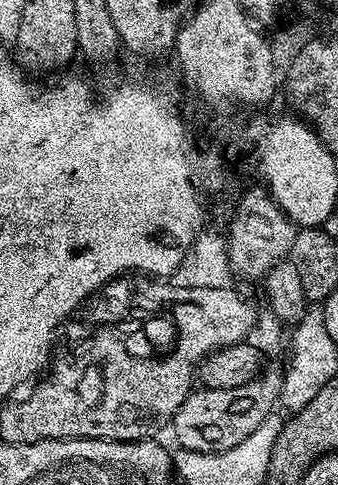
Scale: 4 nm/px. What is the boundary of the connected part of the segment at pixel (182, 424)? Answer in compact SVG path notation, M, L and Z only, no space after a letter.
M255 378L249 384L235 388L195 387L180 402L180 406L168 421L174 431L175 445L184 451L204 453L227 452L252 434L260 422L272 413L270 403L279 399L279 385L265 384Z

